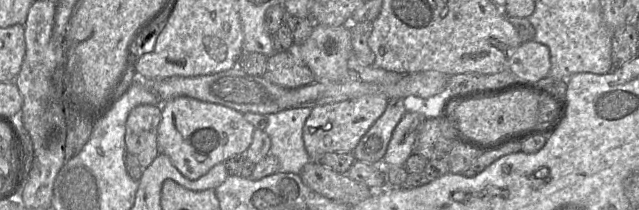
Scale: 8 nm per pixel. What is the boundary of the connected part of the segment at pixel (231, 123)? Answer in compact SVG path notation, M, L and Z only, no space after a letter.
M185 96L173 98L163 103L160 108L162 118L158 127L159 153L167 155L180 173L190 180L199 179L212 167L224 163L232 156L245 154L252 143L254 126L246 121L242 113L234 109Z

